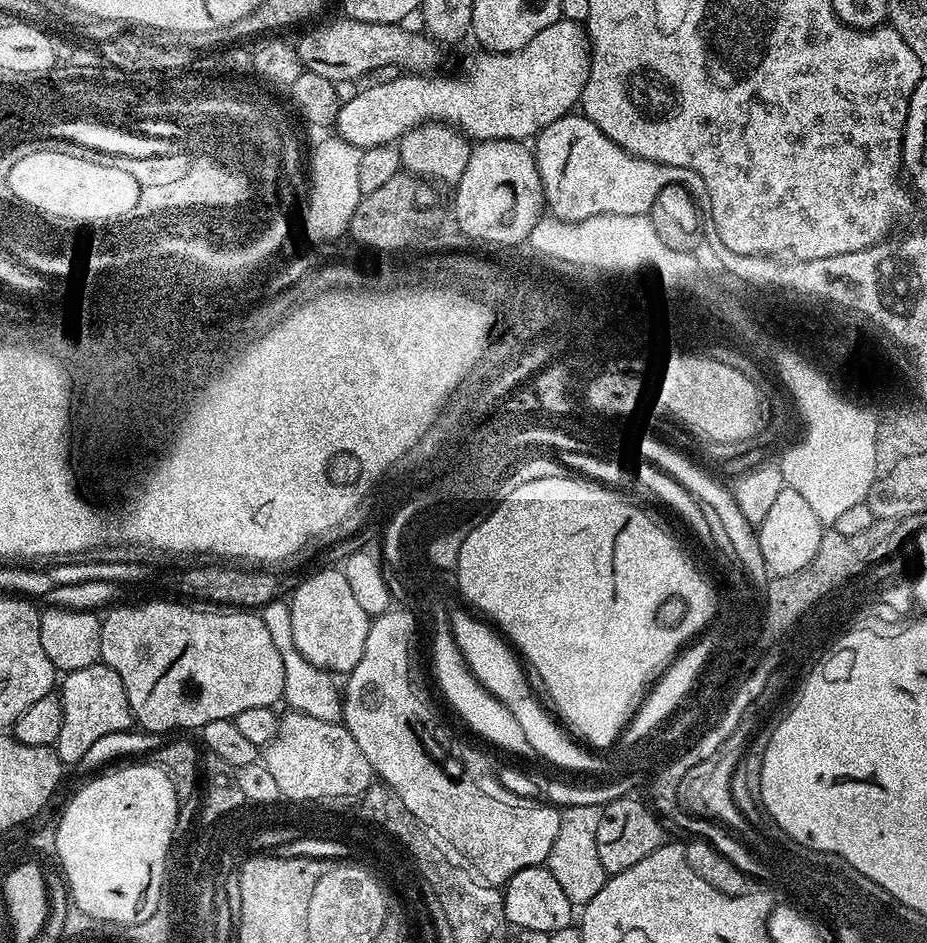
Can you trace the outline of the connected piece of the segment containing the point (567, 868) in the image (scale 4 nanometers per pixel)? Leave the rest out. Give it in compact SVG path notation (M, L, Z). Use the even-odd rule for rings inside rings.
M590 805L565 807L560 812L558 838L554 838L546 867L552 871L554 878L558 878L558 886L562 886L566 898L570 898L573 906L590 903L610 875L598 859L598 822L601 811L600 806Z

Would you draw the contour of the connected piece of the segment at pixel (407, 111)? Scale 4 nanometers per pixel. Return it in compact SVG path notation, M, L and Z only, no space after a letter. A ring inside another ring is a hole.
M561 18L534 34L522 50L476 50L461 62L460 72L453 76L402 74L394 82L369 83L357 96L341 103L334 128L340 138L361 149L399 141L412 128L429 122L459 129L472 142L528 142L550 122L569 115L579 105L591 61L587 31Z

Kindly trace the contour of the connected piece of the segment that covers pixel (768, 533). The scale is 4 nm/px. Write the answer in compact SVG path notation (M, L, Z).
M785 486L758 526L762 558L769 573L780 576L803 570L818 553L821 533L822 525L818 514L814 514L813 508L803 500L802 494L798 494L798 490Z

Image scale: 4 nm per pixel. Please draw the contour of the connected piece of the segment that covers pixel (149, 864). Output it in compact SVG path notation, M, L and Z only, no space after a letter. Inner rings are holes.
M132 762L129 768L120 768L117 772L112 772L109 776L100 776L97 780L92 780L89 782L85 788L80 788L72 796L72 801L64 808L64 813L60 816L60 825L56 828L56 856L60 859L60 864L64 867L64 876L68 879L68 888L72 891L72 898L70 898L71 903L76 906L84 904L85 910L87 912L96 912L96 916L108 916L112 920L144 920L144 916L148 916L148 912L152 912L152 904L156 904L156 888L160 888L160 879L162 878L162 870L164 868L164 844L168 844L167 833L175 823L178 822L178 815L176 815L176 807L178 807L178 801L176 799L176 791L174 786L170 782L170 778L165 774L162 768L157 768L155 763L148 762L148 764L136 764L140 762Z

